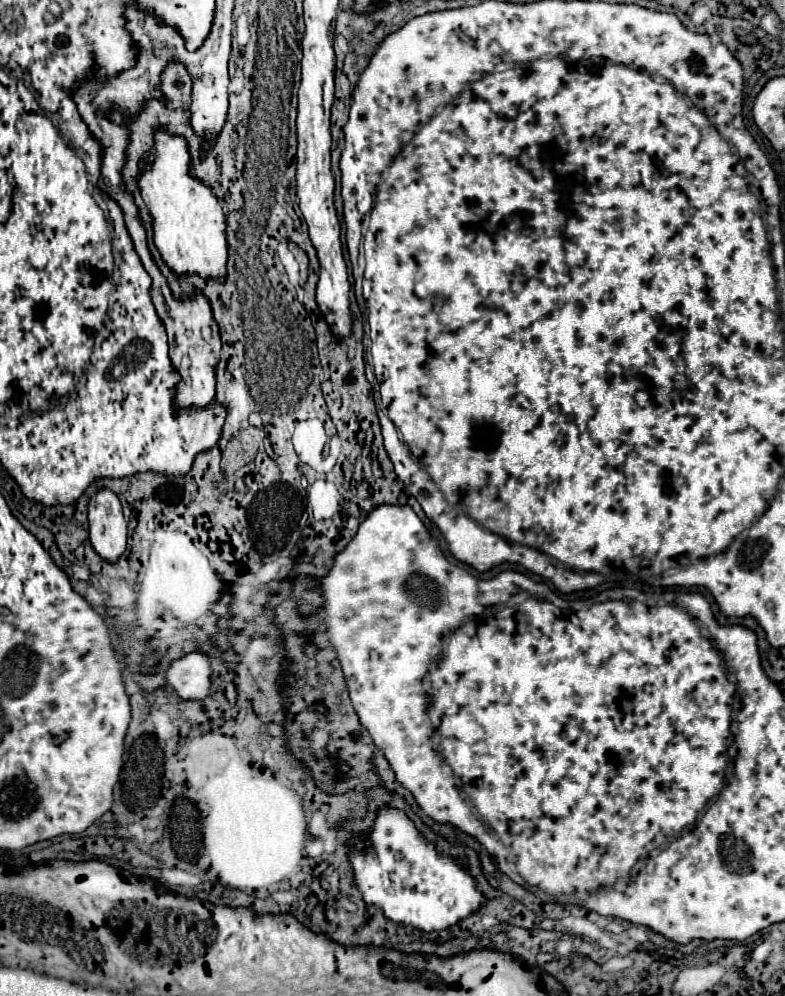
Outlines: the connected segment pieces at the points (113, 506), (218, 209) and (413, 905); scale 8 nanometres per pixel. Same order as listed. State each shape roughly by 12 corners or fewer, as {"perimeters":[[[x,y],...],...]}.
{"perimeters":[[[109,488],[89,500],[89,536],[115,562],[127,544],[121,502]],[[153,130],[137,186],[177,274],[227,276],[227,216],[185,136]],[[401,810],[353,852],[363,900],[425,932],[485,900]]]}

